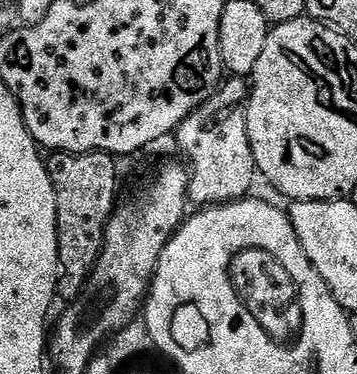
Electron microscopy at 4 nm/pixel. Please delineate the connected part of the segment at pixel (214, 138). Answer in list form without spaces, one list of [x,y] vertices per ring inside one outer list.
[[[233,76],[228,79],[212,94],[207,101],[175,131],[177,146],[189,157],[187,169],[189,172],[189,202],[197,208],[206,206],[222,206],[224,202],[238,202],[240,198],[250,197],[253,181],[258,181],[259,171],[257,161],[251,152],[251,140],[247,132],[247,116],[245,107],[249,101],[250,87],[246,79],[241,76]]]

